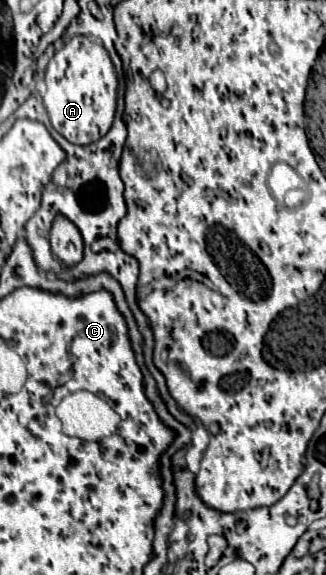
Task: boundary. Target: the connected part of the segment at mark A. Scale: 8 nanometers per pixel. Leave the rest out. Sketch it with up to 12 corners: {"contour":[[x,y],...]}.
{"contour":[[76,35],[50,59],[44,105],[74,145],[108,133],[118,77]]}

